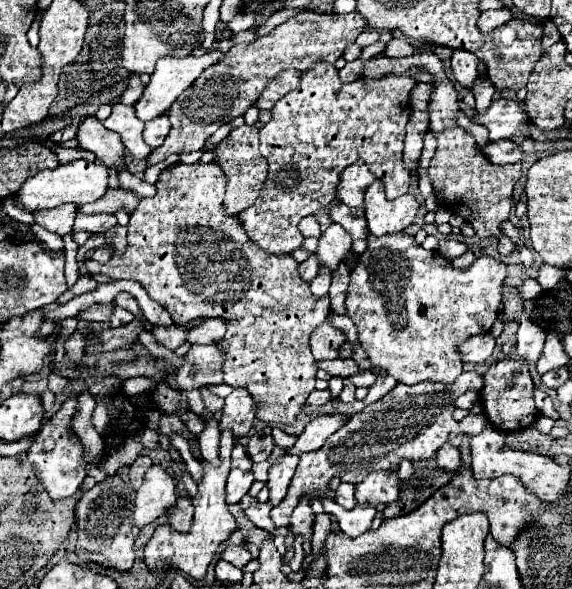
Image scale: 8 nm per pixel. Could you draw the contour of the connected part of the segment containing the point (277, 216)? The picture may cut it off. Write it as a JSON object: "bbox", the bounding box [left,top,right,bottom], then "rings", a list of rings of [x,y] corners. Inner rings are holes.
{"bbox":[237,63,415,253],"rings":[[[317,63],[313,69],[305,71],[299,87],[275,103],[275,107],[271,109],[271,121],[259,131],[261,155],[269,163],[269,175],[257,201],[237,215],[247,237],[267,253],[291,253],[299,249],[303,237],[297,231],[297,223],[303,217],[313,215],[333,203],[341,171],[357,159],[363,159],[369,165],[369,171],[385,183],[387,197],[399,197],[407,193],[411,175],[403,165],[403,139],[411,112],[409,91],[415,85],[415,77],[407,73],[389,73],[381,79],[359,77],[353,83],[341,83],[333,65]]]}

